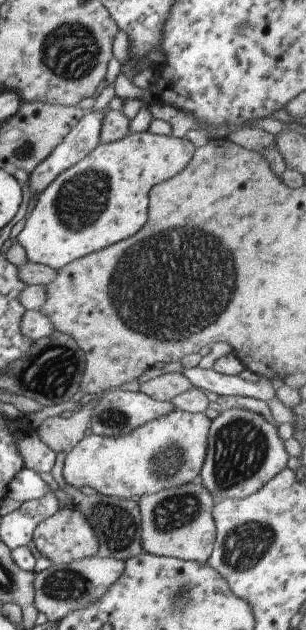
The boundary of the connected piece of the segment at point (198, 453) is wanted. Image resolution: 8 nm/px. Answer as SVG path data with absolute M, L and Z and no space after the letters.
M173 409L145 425L117 436L85 435L65 455L63 480L75 488L91 488L120 499L151 495L161 489L189 484L200 474L206 453L210 420L204 413Z

